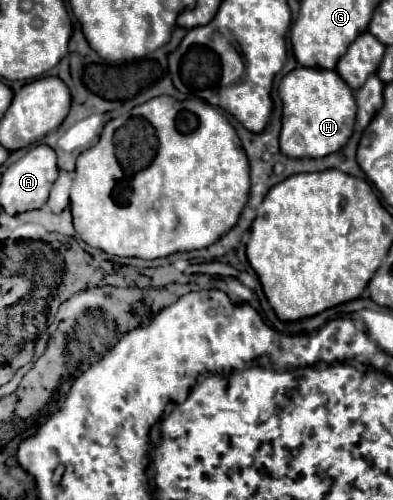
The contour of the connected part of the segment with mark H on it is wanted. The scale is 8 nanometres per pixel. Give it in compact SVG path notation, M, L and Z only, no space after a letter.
M296 67L282 79L278 95L282 99L282 153L288 157L324 157L346 145L356 121L356 101L336 71Z

